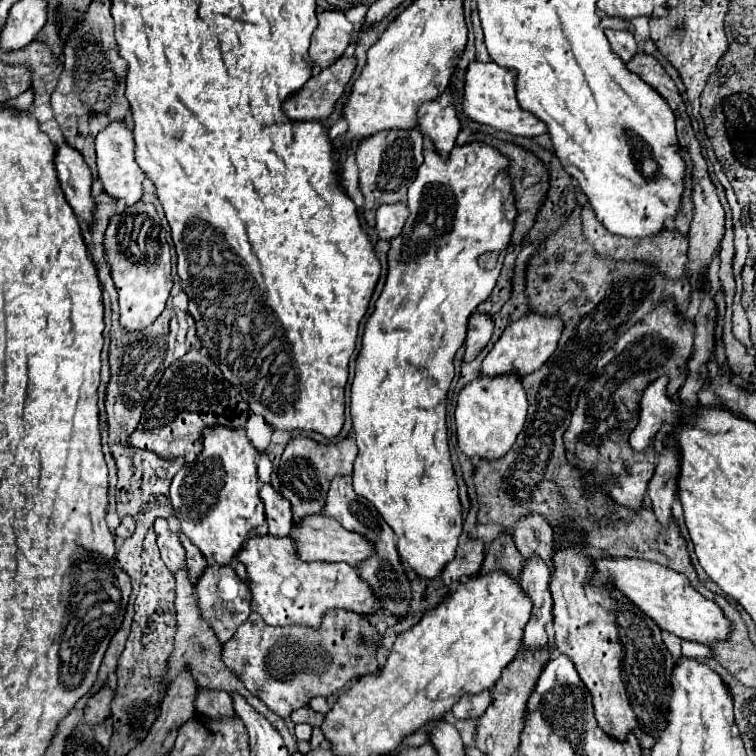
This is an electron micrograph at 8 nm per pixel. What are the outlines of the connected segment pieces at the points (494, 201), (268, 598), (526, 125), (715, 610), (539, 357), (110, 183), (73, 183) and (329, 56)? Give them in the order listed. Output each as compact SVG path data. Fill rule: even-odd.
M469 142L469 144L463 144L463 146L455 146L451 150L451 154L445 156L445 158L441 158L441 154L437 154L437 150L433 150L433 148L425 148L423 154L425 154L425 162L421 164L421 168L417 172L417 178L411 184L409 196L407 196L407 206L409 206L409 212L411 212L409 218L407 218L407 224L403 228L407 232L403 232L403 234L399 234L397 238L391 240L391 250L389 250L389 256L387 256L387 260L389 260L387 282L383 286L381 296L375 302L373 314L365 322L363 348L359 352L355 380L351 384L351 418L353 418L355 442L357 442L357 448L359 448L359 454L357 454L357 460L355 460L355 472L353 472L353 490L359 496L367 498L377 508L381 518L391 526L391 530L397 536L397 552L399 552L401 560L407 562L407 566L417 576L421 576L425 580L433 580L441 574L445 564L453 560L457 540L459 540L461 530L463 530L461 502L459 502L457 482L455 482L455 474L453 474L453 466L451 466L449 444L447 444L447 424L445 424L447 390L449 390L449 384L453 380L453 358L455 358L455 352L465 342L469 316L475 312L475 308L481 302L485 302L489 298L491 290L495 288L495 280L501 272L505 250L507 250L507 244L509 244L513 228L515 228L517 206L515 206L515 198L513 198L511 176L507 172L509 158L503 156L497 148L493 148L489 144L483 144L483 142Z
M261 536L249 538L245 550L237 554L249 572L249 590L253 594L251 610L261 614L271 626L279 624L307 624L317 628L327 610L345 608L357 614L371 614L379 608L377 598L369 586L359 578L357 570L345 562L303 562L295 556L291 538ZM283 582L287 582L283 586Z
M473 62L467 70L467 82L465 82L465 96L463 96L463 112L485 126L491 126L501 132L509 132L513 136L527 136L535 138L547 132L547 126L535 116L529 114L529 110L521 110L517 96L515 96L515 78L513 72L497 66L495 62Z
M637 558L595 560L595 564L597 564L597 574L595 574L597 584L611 582L627 598L631 598L649 618L653 618L661 626L661 630L667 630L681 640L713 644L713 642L725 642L733 632L733 622L723 614L723 610L713 600L707 600L703 594L699 594L689 584L685 574Z
M525 314L517 322L511 322L501 338L495 342L493 350L485 356L481 374L483 376L499 376L517 370L521 376L539 370L547 358L557 350L557 342L561 338L563 322L557 316L543 316L543 314Z
M113 120L109 122L95 138L95 150L97 150L97 168L99 168L99 178L103 182L105 192L111 198L117 200L125 200L127 206L133 206L135 202L141 200L143 196L143 180L145 180L145 172L141 172L141 168L137 166L135 158L133 158L133 134L129 130L129 124L125 120Z
M69 144L57 146L55 166L69 206L81 222L91 226L95 214L95 200L91 196L91 170L83 162L81 154Z
M325 10L317 18L319 24L311 36L309 54L317 66L327 68L343 56L347 46L351 46L351 32L355 42L355 26L341 10Z

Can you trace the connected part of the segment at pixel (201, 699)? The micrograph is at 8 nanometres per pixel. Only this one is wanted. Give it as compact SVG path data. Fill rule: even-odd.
M199 688L197 690L197 700L195 700L195 708L199 714L207 714L213 718L227 718L233 716L233 702L231 696L223 690L207 690L207 688Z

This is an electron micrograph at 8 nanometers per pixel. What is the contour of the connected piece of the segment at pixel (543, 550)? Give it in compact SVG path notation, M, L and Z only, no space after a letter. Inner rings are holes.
M529 514L529 518L521 518L517 526L513 526L515 546L523 558L531 554L539 554L547 566L551 566L553 556L553 528L541 514Z

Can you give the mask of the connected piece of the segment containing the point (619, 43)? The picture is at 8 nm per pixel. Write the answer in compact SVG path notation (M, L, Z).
M605 30L605 36L625 64L639 52L639 46L629 30Z

